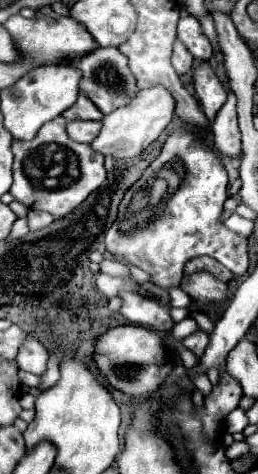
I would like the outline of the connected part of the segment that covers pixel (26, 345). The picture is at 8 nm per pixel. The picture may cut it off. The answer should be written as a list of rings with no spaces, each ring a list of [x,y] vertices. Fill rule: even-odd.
[[[31,334],[23,340],[21,348],[19,348],[19,356],[17,356],[17,364],[21,370],[31,372],[31,374],[43,374],[47,368],[47,358],[49,352],[45,350],[45,346],[33,338]]]

